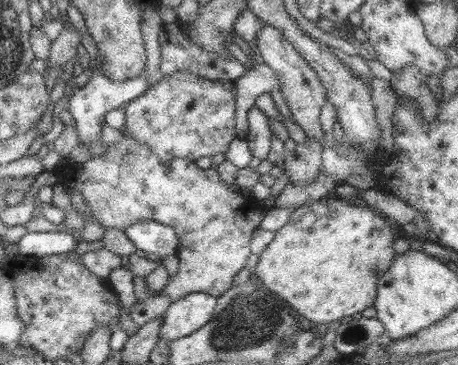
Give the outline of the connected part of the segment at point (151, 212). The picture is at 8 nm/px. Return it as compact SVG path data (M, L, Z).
M125 134L121 141L107 145L106 150L96 158L89 158L83 163L67 162L69 164L57 167L55 172L49 171L44 179L62 183L68 193L81 193L94 221L104 230L113 228L124 231L134 223L152 219L172 227L178 238L183 239L179 245L179 271L173 277L169 276L167 286L162 290L163 296L169 296L172 303L198 292L219 298L234 285L234 277L246 267L251 256L250 241L263 208L247 190L228 186L213 167L201 169L187 158L162 162L149 146Z

